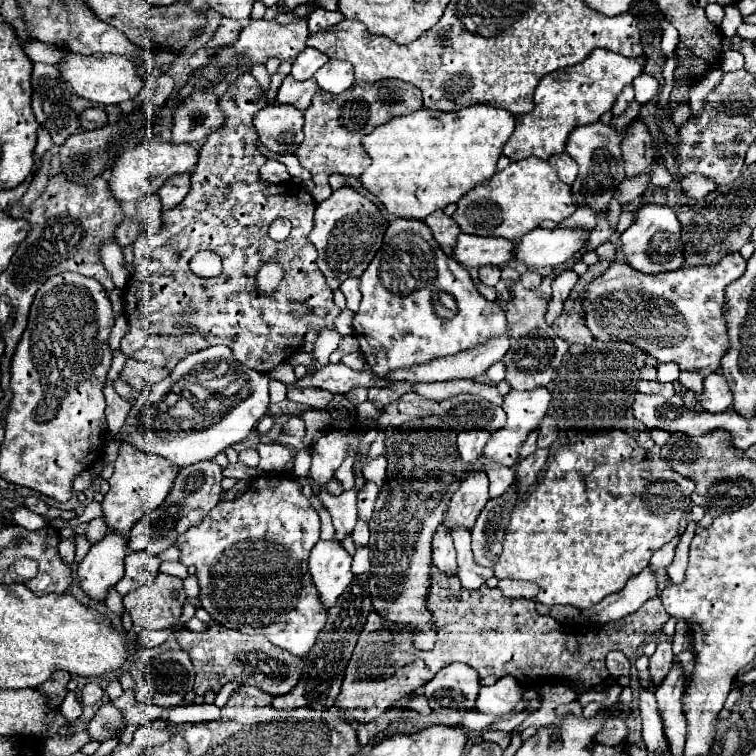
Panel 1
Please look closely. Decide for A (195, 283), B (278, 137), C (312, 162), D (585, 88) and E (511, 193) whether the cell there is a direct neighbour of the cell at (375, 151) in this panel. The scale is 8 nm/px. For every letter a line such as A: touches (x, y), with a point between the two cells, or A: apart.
A: apart
B: apart
C: touches (375, 129)
D: touches (510, 135)
E: touches (475, 185)

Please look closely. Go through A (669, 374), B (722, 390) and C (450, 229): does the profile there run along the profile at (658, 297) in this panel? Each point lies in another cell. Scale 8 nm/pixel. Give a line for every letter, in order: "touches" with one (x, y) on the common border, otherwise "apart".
A: touches (673, 363)
B: touches (711, 373)
C: apart

